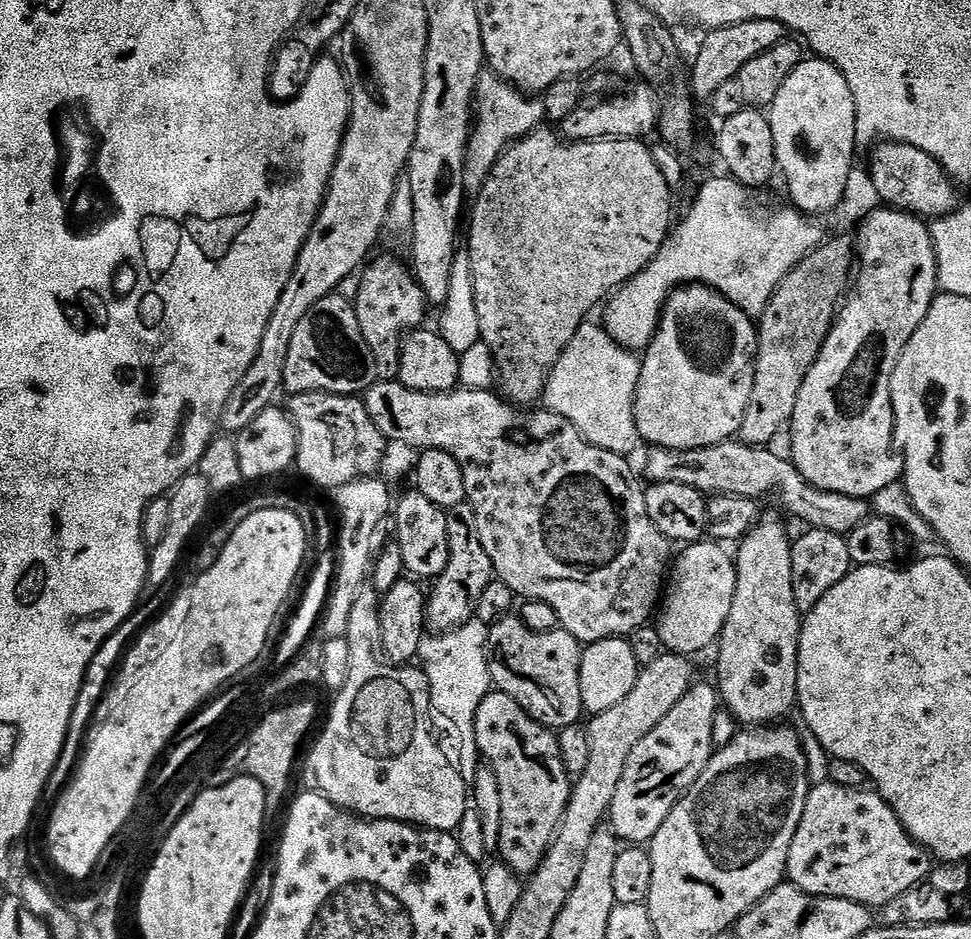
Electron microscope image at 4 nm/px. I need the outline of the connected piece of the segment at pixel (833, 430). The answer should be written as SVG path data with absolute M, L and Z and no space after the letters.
M887 206L879 207L874 209L861 222L860 233L855 233L854 252L858 257L858 271L855 273L854 283L847 293L846 299L839 305L836 318L832 321L832 329L828 331L826 342L822 346L814 366L810 366L810 374L806 374L806 382L802 382L802 390L798 390L798 402L794 406L794 414L790 421L790 432L792 428L792 453L790 453L790 459L792 465L800 471L800 476L816 488L821 488L827 492L850 492L859 494L864 498L876 496L878 490L883 490L885 486L897 483L901 479L902 464L894 451L896 419L892 409L892 375L902 350L908 345L910 338L918 330L918 326L922 326L922 322L926 318L933 300L938 295L936 251L932 245L932 233L929 225L921 217L911 212L902 212Z

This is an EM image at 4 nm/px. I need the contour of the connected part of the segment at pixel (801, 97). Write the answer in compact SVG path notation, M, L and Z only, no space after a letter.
M814 56L806 58L786 78L773 104L780 122L784 126L794 126L794 138L798 138L798 142L802 138L802 144L810 146L810 154L814 152L814 146L818 146L818 184L822 184L822 204L839 207L842 196L849 191L852 180L844 178L853 177L854 152L858 150L856 111L850 86L832 61Z

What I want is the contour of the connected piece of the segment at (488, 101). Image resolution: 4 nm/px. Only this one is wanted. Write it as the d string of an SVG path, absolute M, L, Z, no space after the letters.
M499 78L485 79L477 87L475 99L478 103L474 108L474 123L470 129L468 137L468 154L464 161L464 190L465 193L475 194L480 191L480 187L486 182L490 170L498 162L500 155L508 149L516 140L521 140L523 136L533 132L535 128L541 127L545 123L544 102L540 98L529 98L519 89L509 86Z

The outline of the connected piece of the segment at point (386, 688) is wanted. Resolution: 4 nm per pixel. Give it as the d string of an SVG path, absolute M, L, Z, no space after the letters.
M371 582L361 583L354 598L354 606L350 606L348 615L348 625L344 631L344 636L349 644L349 676L346 678L345 685L335 693L336 701L332 704L332 709L328 712L328 721L324 724L324 733L316 740L316 745L312 748L312 753L308 756L308 761L304 764L304 780L309 789L313 792L319 792L335 808L343 808L344 811L363 816L370 820L401 820L404 824L411 824L421 828L433 828L435 832L455 833L462 822L463 815L470 808L470 788L464 784L464 776L456 772L454 765L448 761L448 756L442 749L436 745L436 740L432 737L432 718L433 709L431 694L429 692L427 674L420 666L397 666L391 662L385 662L378 655L378 645L380 642L380 602L382 596L377 592Z

